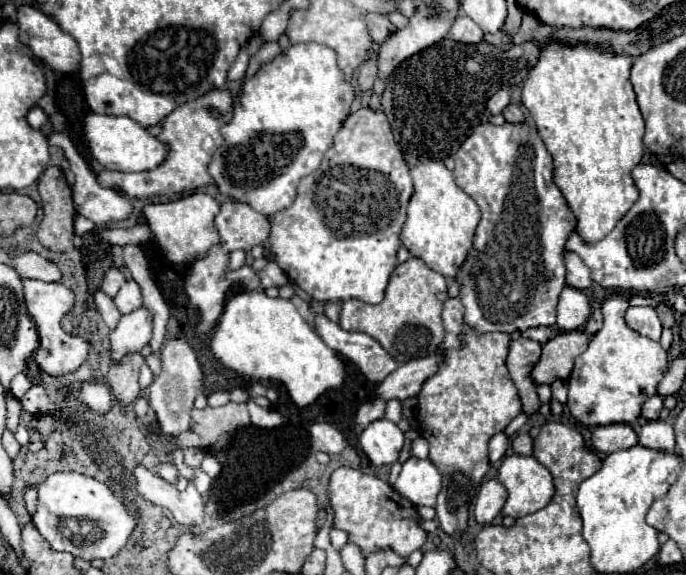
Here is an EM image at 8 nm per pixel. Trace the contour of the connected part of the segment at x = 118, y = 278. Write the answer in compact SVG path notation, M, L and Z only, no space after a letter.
M112 266L112 268L106 272L106 276L104 276L102 292L104 292L104 294L108 294L110 298L114 298L114 294L120 290L120 286L122 286L124 282L126 282L126 278L124 278L124 274L120 272L120 268Z

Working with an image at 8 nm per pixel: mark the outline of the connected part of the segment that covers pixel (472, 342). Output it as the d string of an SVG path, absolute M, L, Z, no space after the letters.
M448 298L444 302L444 328L446 328L446 338L440 350L446 354L442 366L438 372L428 378L418 394L418 414L416 418L420 420L422 434L430 440L430 460L438 466L442 472L442 492L438 494L438 504L436 504L436 518L440 522L440 528L446 534L464 534L468 530L468 502L472 502L474 494L478 492L478 486L488 472L488 440L502 432L520 412L522 404L518 398L518 390L508 374L506 368L506 354L508 354L508 344L510 336L502 334L502 338L478 338L476 330L466 330L464 328L464 306L460 298Z

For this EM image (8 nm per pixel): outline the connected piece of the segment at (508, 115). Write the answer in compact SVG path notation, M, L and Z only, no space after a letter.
M510 104L510 106L504 110L504 118L506 118L506 122L510 122L510 124L524 124L524 122L526 122L526 114L524 114L522 108L516 106L516 104Z

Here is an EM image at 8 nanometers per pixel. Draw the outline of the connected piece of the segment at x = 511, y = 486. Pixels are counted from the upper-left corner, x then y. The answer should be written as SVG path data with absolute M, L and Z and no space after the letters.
M506 456L500 470L498 470L498 480L506 486L508 490L508 500L502 508L502 516L512 516L512 518L522 518L528 514L538 512L544 508L552 496L554 496L554 484L552 484L552 474L548 472L546 466L542 466L536 458L532 456Z

